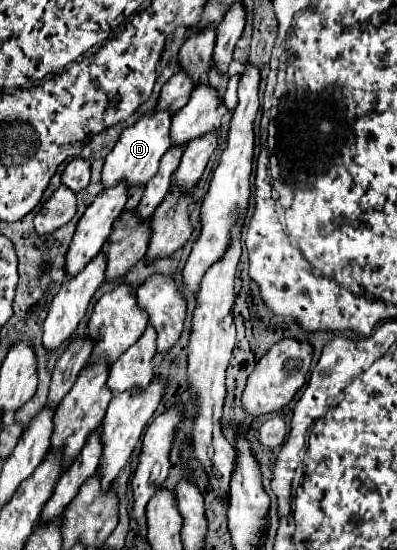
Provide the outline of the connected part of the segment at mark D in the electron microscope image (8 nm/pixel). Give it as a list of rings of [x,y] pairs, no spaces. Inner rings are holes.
[[[148,111],[144,113],[132,127],[126,127],[116,141],[114,149],[108,153],[104,169],[102,169],[102,185],[114,187],[114,183],[120,183],[122,179],[128,181],[128,185],[144,185],[152,175],[158,171],[158,163],[162,155],[172,145],[170,141],[170,111]]]

